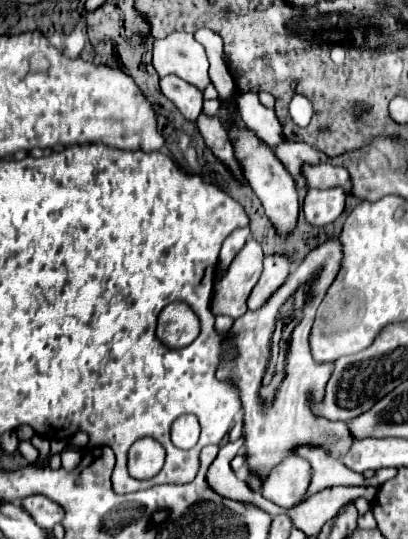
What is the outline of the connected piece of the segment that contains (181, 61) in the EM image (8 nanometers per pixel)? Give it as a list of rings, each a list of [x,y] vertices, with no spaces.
[[[170,33],[164,39],[156,39],[152,49],[152,65],[160,79],[172,73],[200,91],[210,85],[208,59],[204,47],[194,39],[194,33]]]

